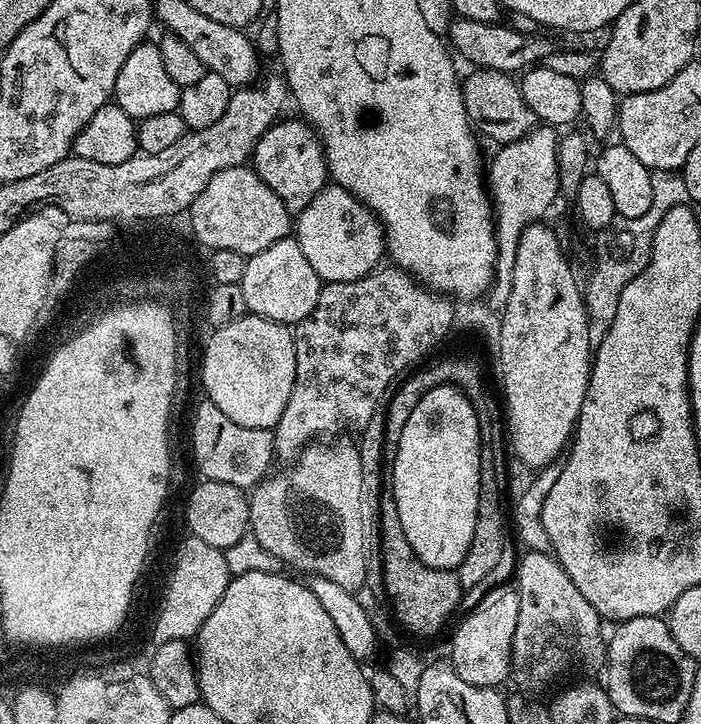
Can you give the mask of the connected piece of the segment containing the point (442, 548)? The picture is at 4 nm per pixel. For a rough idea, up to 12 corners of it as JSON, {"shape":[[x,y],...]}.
{"shape":[[451,382],[410,410],[390,487],[414,554],[456,570],[480,501],[480,417]]}

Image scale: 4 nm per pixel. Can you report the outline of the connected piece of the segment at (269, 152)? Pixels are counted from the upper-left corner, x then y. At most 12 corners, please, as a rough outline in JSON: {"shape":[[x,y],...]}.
{"shape":[[281,118],[250,166],[289,214],[329,183],[311,124]]}

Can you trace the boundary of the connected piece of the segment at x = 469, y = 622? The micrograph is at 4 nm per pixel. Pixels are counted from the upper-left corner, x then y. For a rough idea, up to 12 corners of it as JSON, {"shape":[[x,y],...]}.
{"shape":[[497,584],[456,628],[452,669],[499,689],[512,672],[518,594]]}

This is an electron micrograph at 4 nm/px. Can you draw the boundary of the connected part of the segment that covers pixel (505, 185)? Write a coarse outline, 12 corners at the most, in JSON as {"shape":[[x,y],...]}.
{"shape":[[557,129],[495,149],[496,279],[503,309],[526,226],[561,195]]}

